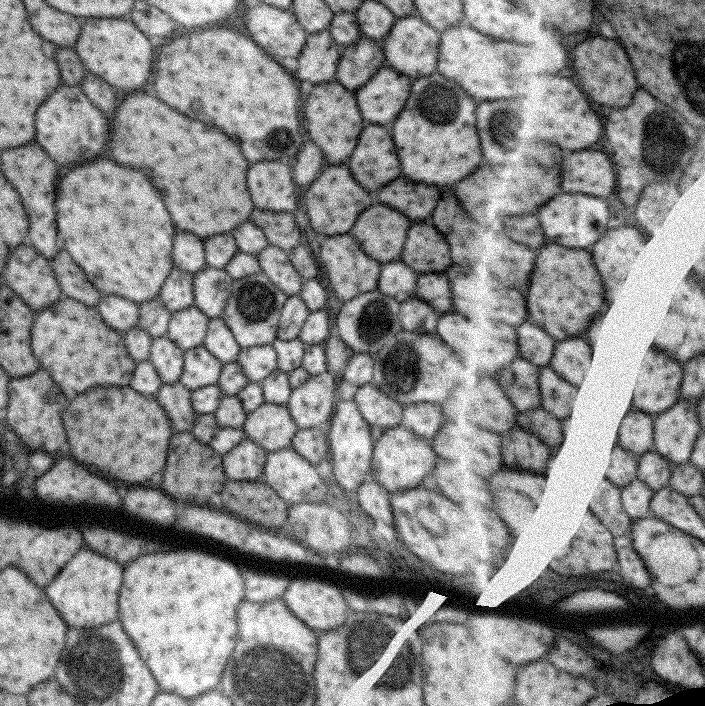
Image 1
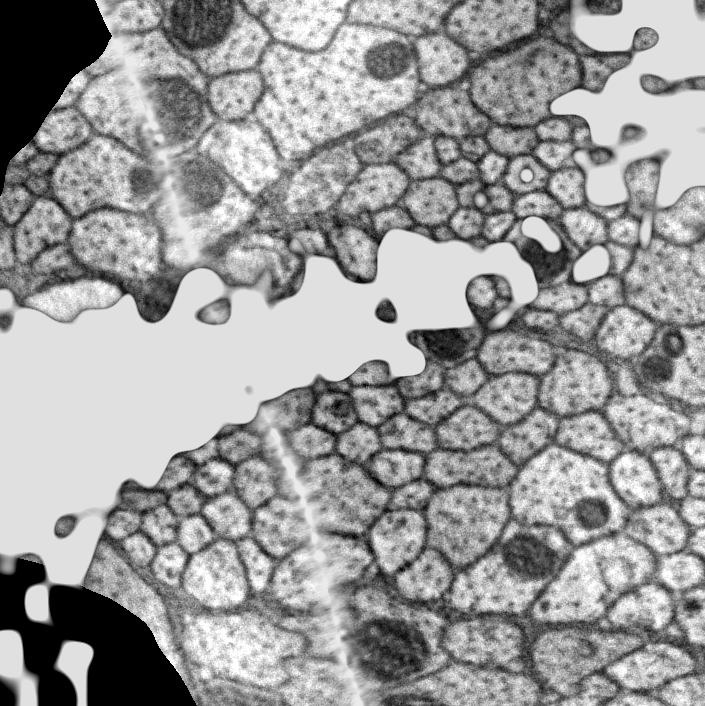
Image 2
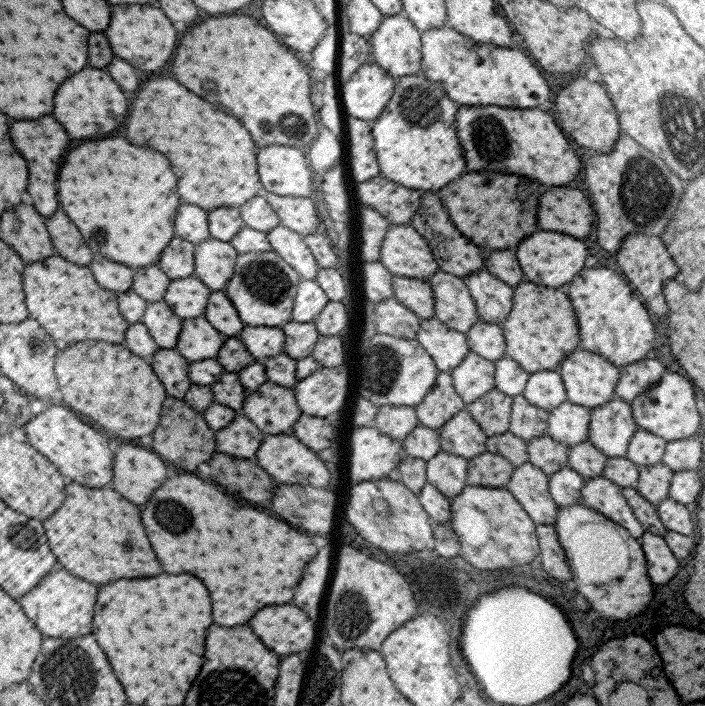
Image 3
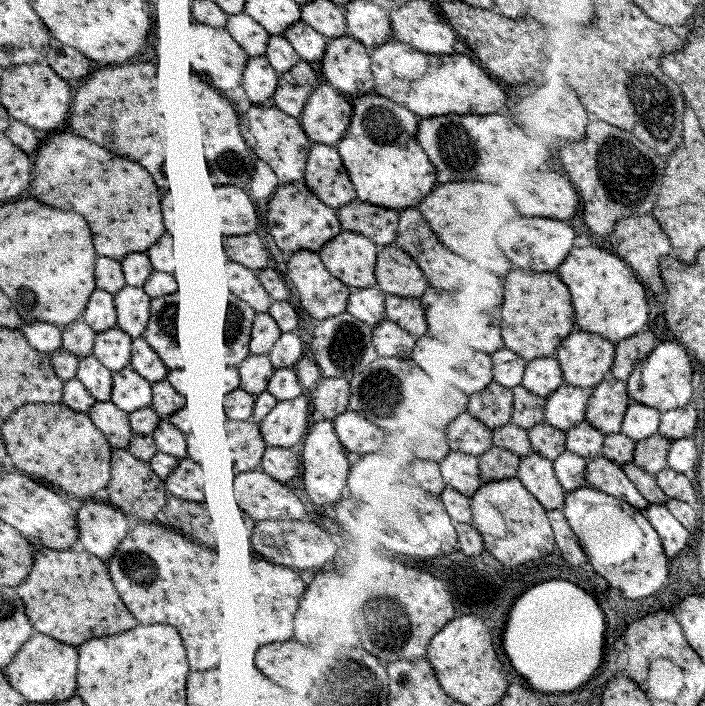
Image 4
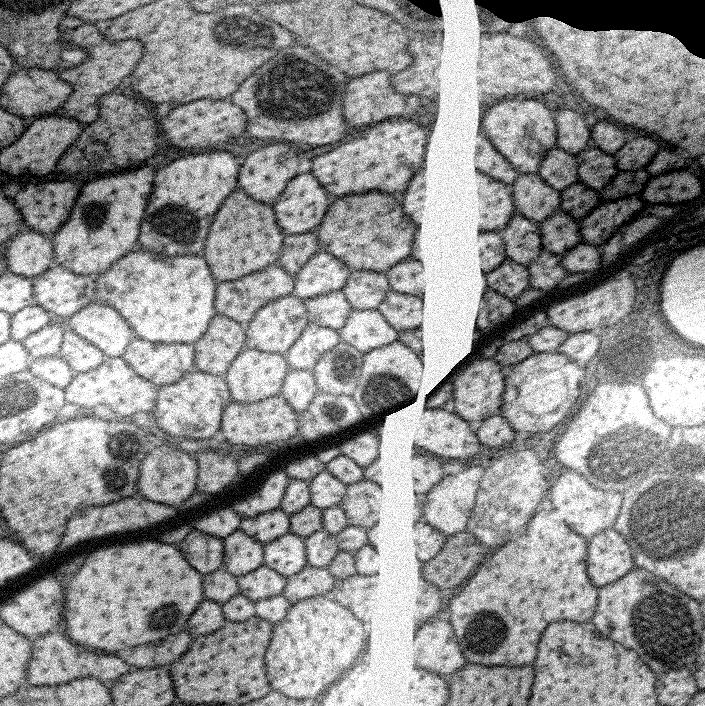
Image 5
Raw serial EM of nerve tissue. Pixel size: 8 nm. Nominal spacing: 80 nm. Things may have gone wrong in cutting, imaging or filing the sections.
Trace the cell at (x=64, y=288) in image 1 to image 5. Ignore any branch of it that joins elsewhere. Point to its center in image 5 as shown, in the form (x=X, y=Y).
(x=164, y=652)

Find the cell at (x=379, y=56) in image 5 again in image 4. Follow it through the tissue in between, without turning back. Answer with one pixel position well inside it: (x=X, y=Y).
(x=691, y=209)

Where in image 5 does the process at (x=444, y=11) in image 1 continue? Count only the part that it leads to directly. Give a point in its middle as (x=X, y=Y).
(x=29, y=255)

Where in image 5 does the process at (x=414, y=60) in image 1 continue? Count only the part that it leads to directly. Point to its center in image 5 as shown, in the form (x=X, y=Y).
(x=61, y=292)

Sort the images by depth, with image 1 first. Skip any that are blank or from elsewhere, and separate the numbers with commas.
1, 3, 4, 2, 5

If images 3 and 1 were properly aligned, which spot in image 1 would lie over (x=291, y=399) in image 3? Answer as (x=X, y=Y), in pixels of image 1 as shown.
(x=287, y=413)

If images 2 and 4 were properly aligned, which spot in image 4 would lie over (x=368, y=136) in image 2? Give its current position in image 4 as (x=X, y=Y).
(x=205, y=535)

